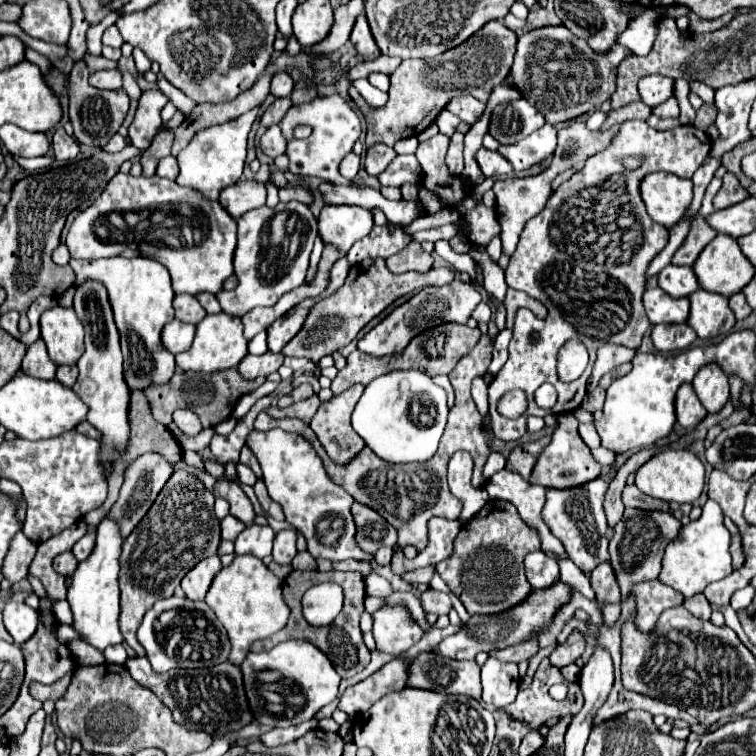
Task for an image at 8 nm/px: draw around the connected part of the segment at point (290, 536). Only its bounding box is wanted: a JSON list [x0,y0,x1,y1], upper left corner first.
[272,529,296,565]

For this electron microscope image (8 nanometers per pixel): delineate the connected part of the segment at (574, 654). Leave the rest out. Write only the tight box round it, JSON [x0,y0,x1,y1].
[548,631,584,669]

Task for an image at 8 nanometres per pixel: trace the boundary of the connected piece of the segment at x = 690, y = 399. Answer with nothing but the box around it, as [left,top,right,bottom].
[676,385,708,427]

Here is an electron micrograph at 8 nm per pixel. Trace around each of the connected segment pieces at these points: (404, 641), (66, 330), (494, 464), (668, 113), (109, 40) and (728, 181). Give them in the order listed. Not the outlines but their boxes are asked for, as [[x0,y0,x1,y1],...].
[[372,605,424,655],[40,305,84,365],[484,453,506,481],[652,97,680,119],[102,25,124,49],[714,173,750,209]]

